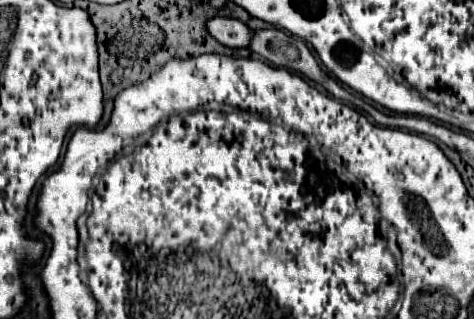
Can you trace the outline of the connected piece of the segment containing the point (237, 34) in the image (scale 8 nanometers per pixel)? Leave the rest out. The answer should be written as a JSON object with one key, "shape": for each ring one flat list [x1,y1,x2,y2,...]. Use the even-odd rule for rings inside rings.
{"shape":[[215,16,207,24,209,34,217,38,221,44,229,48,247,48,255,30,251,30,247,24,235,18,225,18,225,16]]}

